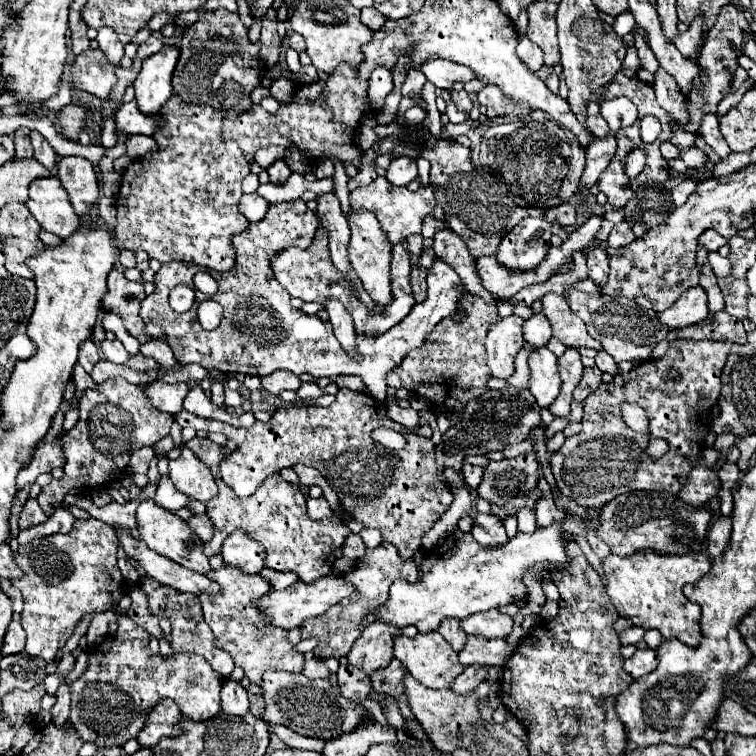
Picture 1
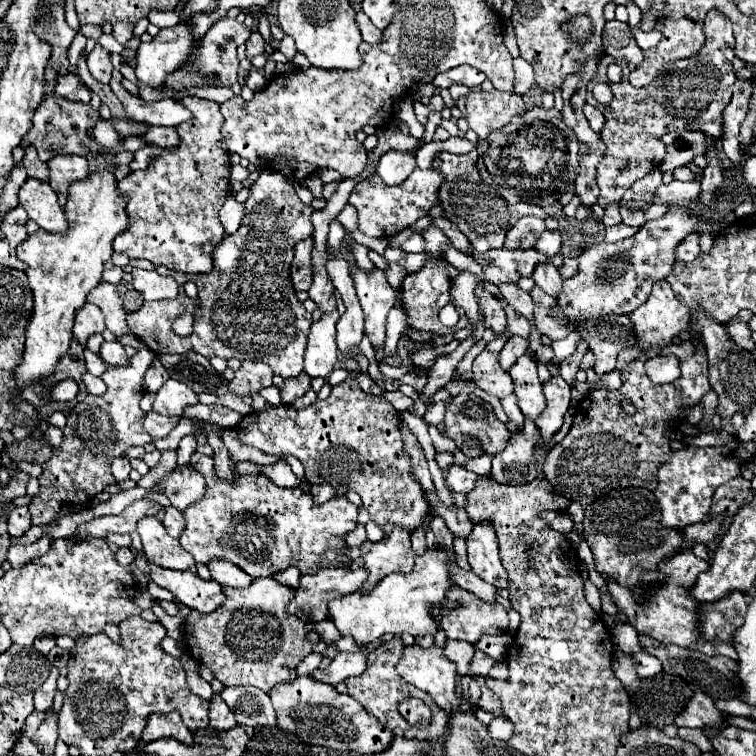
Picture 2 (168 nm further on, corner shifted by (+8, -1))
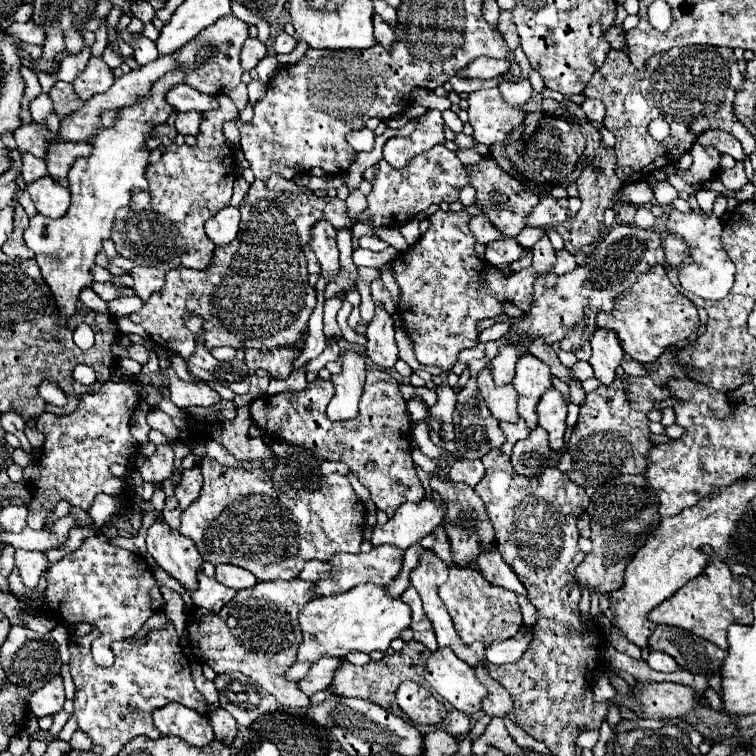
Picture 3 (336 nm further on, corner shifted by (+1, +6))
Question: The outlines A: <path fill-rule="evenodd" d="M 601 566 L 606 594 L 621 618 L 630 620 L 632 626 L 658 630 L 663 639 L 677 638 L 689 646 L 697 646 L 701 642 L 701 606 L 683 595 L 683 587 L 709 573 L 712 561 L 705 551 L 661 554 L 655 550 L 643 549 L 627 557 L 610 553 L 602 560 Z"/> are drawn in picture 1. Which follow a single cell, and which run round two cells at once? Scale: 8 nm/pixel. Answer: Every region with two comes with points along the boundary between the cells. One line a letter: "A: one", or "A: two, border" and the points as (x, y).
A: one

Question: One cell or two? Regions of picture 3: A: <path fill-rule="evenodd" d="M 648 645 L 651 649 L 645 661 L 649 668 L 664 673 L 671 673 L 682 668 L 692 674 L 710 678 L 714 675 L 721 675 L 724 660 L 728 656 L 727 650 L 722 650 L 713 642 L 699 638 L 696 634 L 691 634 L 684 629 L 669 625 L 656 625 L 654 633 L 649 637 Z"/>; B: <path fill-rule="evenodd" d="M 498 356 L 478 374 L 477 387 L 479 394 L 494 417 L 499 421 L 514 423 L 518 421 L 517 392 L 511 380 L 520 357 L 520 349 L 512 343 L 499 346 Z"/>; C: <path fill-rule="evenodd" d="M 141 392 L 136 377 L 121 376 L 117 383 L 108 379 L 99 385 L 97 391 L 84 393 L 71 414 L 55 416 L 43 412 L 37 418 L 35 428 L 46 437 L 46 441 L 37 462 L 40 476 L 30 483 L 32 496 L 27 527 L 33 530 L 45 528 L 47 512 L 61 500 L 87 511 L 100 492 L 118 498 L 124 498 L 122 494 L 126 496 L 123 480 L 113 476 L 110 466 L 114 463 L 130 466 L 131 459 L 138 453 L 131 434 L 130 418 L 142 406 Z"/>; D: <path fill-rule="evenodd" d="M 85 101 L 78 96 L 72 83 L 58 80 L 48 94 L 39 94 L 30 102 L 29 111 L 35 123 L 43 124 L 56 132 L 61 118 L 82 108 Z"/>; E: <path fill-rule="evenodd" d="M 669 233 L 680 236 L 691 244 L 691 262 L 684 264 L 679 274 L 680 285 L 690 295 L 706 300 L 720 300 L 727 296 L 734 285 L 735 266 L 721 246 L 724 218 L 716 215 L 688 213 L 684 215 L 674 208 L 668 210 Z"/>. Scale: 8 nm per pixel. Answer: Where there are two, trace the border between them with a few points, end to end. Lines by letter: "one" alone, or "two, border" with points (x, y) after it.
A: two, border (650, 649), (657, 649), (667, 653), (679, 667)
B: two, border (491, 362), (493, 380), (497, 384), (510, 383)
C: one
D: two, border (46, 95), (52, 100), (53, 109), (60, 119)
E: one

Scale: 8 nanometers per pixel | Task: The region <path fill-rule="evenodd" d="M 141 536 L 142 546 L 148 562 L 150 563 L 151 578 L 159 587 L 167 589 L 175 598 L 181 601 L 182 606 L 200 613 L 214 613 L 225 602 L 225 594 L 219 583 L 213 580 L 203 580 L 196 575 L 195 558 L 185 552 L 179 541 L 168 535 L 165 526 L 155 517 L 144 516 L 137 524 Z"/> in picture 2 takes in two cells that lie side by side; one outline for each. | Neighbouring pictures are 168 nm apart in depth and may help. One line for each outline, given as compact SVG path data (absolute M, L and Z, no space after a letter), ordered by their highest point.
M144 516L137 524L142 546L150 564L174 571L196 573L195 558L185 552L179 541L168 535L165 526L155 517Z
M150 564L151 578L159 587L167 589L182 606L200 613L214 613L225 602L219 583L203 580L191 571L174 571Z

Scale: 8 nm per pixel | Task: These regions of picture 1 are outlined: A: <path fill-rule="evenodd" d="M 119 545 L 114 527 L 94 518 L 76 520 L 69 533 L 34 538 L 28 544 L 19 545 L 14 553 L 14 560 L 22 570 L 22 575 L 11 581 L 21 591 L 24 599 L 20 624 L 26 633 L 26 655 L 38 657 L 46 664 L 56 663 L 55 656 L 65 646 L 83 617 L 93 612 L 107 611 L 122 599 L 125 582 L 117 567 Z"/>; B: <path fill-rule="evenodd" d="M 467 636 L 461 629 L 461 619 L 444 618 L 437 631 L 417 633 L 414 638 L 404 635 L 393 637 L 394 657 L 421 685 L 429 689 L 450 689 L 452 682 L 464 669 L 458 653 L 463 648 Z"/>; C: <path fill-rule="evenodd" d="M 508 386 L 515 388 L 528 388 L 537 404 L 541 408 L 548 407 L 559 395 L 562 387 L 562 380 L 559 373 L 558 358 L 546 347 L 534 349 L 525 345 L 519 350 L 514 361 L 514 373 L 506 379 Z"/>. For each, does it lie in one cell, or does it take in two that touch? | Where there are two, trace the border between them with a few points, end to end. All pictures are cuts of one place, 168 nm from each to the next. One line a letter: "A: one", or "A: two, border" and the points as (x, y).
A: one
B: two, border (435, 631), (447, 642), (457, 653)
C: two, border (534, 349), (527, 359), (527, 366), (529, 368), (528, 387)

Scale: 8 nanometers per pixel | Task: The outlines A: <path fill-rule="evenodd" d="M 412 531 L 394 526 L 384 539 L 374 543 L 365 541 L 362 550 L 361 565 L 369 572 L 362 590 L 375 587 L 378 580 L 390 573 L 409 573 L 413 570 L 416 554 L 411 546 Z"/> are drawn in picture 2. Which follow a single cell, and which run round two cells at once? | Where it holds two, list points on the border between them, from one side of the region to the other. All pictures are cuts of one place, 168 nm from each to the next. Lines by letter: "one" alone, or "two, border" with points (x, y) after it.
A: one

